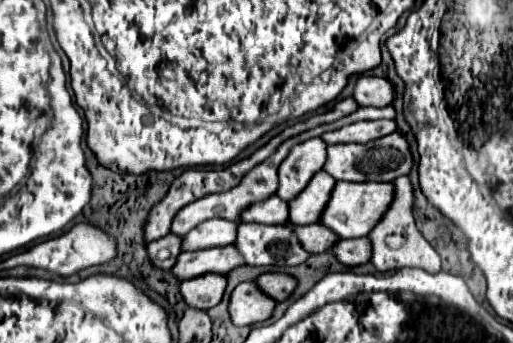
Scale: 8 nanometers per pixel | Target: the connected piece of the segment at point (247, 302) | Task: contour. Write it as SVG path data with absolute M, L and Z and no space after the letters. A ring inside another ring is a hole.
M240 283L230 297L230 315L234 325L262 323L272 317L276 301L266 297L258 285Z

